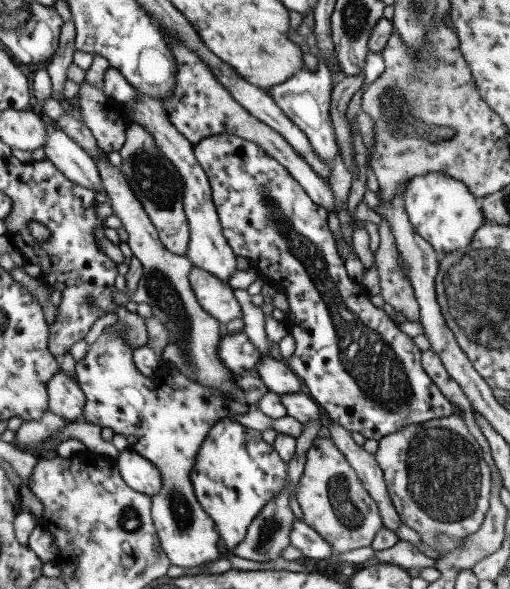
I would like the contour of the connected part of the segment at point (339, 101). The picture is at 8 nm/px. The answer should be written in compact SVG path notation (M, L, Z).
M363 70L357 75L350 75L350 77L341 78L330 90L328 113L334 128L334 135L336 143L341 150L343 163L350 171L349 158L352 154L352 146L350 142L350 131L345 120L345 108L348 107L348 101L351 99L353 93L360 88L364 80Z

